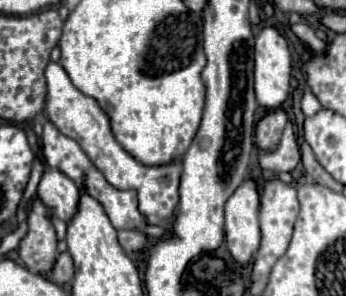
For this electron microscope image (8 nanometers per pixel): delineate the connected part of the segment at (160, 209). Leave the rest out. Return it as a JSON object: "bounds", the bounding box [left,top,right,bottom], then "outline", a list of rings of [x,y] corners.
{"bounds":[44,63,182,225],"outline":[[[50,63],[46,67],[46,81],[48,81],[48,95],[44,117],[52,121],[64,135],[72,137],[80,143],[82,151],[90,157],[94,167],[104,175],[104,179],[116,189],[132,189],[138,195],[138,211],[146,219],[148,225],[160,225],[174,215],[178,205],[178,185],[182,175],[182,159],[176,159],[166,165],[142,165],[138,163],[128,151],[120,147],[114,139],[110,129],[108,113],[98,105],[96,99],[80,93],[72,81],[68,79],[66,71],[58,63]]]}

